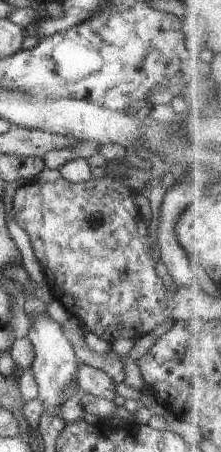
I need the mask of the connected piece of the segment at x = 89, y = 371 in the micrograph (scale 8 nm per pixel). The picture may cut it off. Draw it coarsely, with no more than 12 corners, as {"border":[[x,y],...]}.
{"border":[[80,362],[76,382],[87,394],[113,401],[117,383],[106,370]]}

